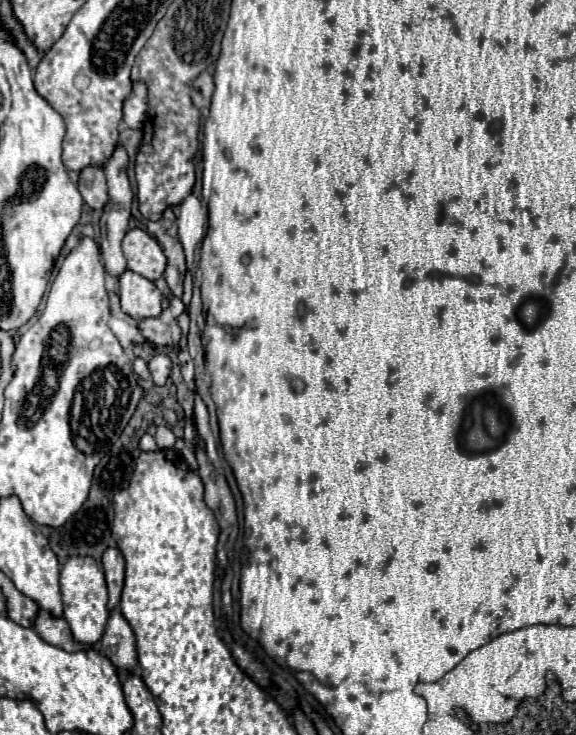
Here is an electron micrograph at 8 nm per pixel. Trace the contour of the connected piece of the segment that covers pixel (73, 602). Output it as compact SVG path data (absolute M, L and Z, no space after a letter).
M90 556L70 558L60 572L60 592L62 592L62 602L64 602L64 618L70 624L74 640L82 644L90 644L90 646L98 644L104 634L104 626L110 612L106 606L108 604L106 580L102 576L102 570L96 566L94 558Z

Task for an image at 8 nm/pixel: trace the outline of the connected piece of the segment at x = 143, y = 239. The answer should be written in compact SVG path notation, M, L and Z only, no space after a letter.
M132 228L122 240L128 268L148 280L158 280L166 270L166 256L158 242L142 228Z

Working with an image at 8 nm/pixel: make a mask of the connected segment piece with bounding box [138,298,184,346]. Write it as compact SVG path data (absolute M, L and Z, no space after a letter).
M172 298L170 300L170 308L166 308L162 312L162 316L158 318L150 318L150 320L144 320L144 322L138 322L138 328L142 330L144 338L156 346L168 346L172 344L174 340L178 342L182 332L176 324L176 318L182 314L184 310L184 304L180 298Z

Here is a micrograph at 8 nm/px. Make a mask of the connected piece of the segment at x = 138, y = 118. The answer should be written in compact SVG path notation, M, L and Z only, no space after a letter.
M134 82L130 96L124 100L124 122L128 128L142 128L148 112L146 84Z

